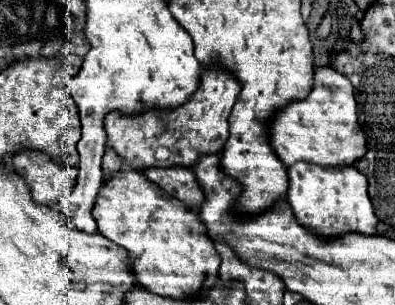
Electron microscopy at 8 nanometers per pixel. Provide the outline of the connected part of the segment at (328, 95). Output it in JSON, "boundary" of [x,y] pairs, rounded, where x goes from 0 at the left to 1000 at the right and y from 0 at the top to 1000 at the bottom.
{"boundary":[[[838,223],[797,230],[797,289],[767,334],[737,334],[681,400],[686,485],[722,544],[782,531],[803,544],[894,544],[924,505],[924,439],[904,393],[904,334],[894,275]]]}

